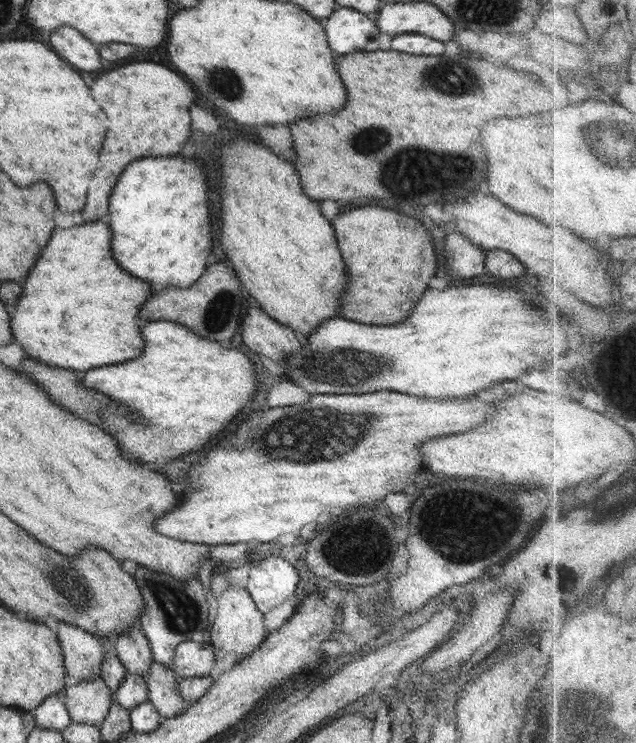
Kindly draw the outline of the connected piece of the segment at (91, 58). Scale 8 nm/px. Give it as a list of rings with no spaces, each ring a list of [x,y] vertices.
[[[58,28],[50,36],[52,50],[62,56],[66,62],[70,62],[76,70],[94,72],[102,68],[102,58],[98,54],[98,46],[86,40],[78,30],[74,28]]]

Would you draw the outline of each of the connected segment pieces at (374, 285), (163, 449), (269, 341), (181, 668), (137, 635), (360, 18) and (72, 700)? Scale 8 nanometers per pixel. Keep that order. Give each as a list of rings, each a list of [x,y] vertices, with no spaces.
[[[364,206],[338,214],[332,226],[348,270],[346,294],[342,294],[338,316],[352,322],[374,322],[376,326],[404,320],[436,272],[432,238],[424,226],[416,218],[380,206]]]
[[[148,322],[142,326],[142,338],[144,338],[144,352],[140,358],[116,366],[104,366],[94,368],[88,372],[80,372],[80,382],[90,388],[106,394],[108,398],[116,400],[120,406],[124,406],[130,414],[130,422],[126,422],[126,414],[114,414],[104,412],[104,428],[108,434],[112,434],[126,458],[138,464],[150,464],[160,458],[178,458],[182,454],[200,450],[212,436],[222,432],[234,416],[244,408],[244,404],[252,398],[256,388],[254,368],[246,354],[234,348],[224,348],[218,342],[210,342],[206,338],[196,336],[194,330],[184,328],[178,322]]]
[[[254,305],[249,307],[246,315],[242,317],[240,328],[242,328],[240,332],[242,340],[244,344],[248,344],[250,350],[264,354],[276,362],[303,348],[294,330],[276,322],[260,307]]]
[[[186,641],[175,649],[174,671],[180,679],[208,676],[216,665],[214,648],[207,642]]]
[[[130,628],[116,638],[115,654],[126,667],[127,673],[145,677],[153,662],[153,655],[141,628]]]
[[[339,7],[326,20],[324,30],[330,48],[338,54],[378,50],[380,30],[366,14],[348,7]]]
[[[101,676],[89,682],[67,683],[63,701],[72,721],[97,726],[106,718],[114,702],[113,693]]]

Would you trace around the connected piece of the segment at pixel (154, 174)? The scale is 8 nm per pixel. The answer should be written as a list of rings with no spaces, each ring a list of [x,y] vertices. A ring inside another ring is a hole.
[[[144,158],[144,160],[136,160],[132,164],[128,164],[124,168],[124,172],[120,174],[118,182],[114,185],[109,196],[110,228],[112,228],[112,254],[114,260],[128,272],[134,274],[136,278],[144,280],[146,284],[150,284],[152,290],[164,290],[164,288],[186,288],[192,286],[201,276],[205,274],[208,266],[206,266],[206,258],[212,252],[212,214],[210,214],[210,180],[208,174],[202,168],[202,162],[196,160],[182,160],[182,158]]]

